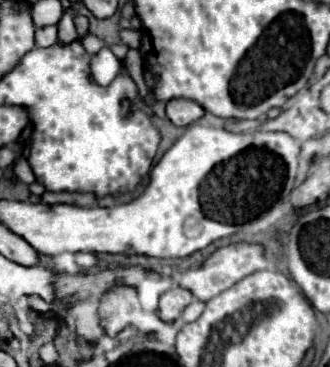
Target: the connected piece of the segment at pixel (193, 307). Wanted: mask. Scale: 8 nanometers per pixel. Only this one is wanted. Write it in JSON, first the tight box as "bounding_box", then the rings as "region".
{"bounding_box":[183,300,205,322],"region":[[[193,300],[185,310],[183,310],[183,322],[193,322],[195,318],[199,318],[201,316],[201,312],[205,310],[205,302],[201,302],[201,300]]]}

